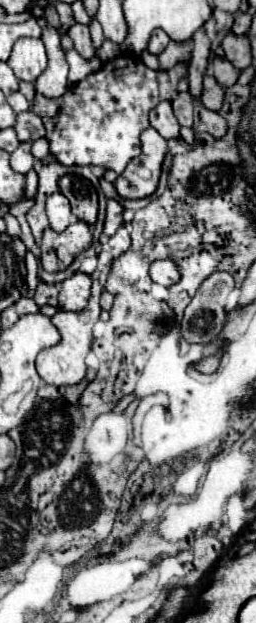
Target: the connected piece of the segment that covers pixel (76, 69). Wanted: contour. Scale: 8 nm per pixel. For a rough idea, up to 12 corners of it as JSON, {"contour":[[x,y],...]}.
{"contour":[[68,51],[70,85],[100,69],[98,53],[82,59],[76,51]]}

